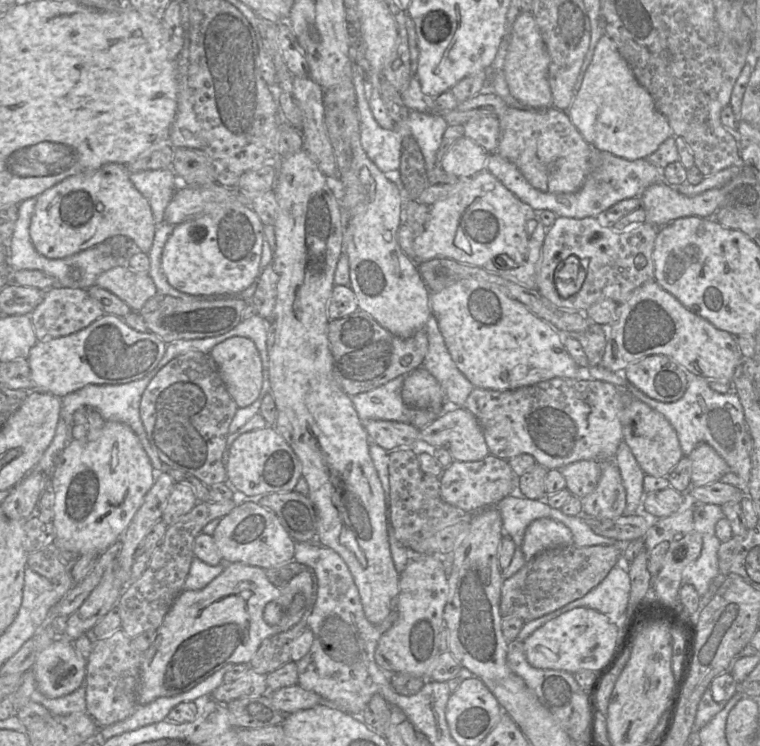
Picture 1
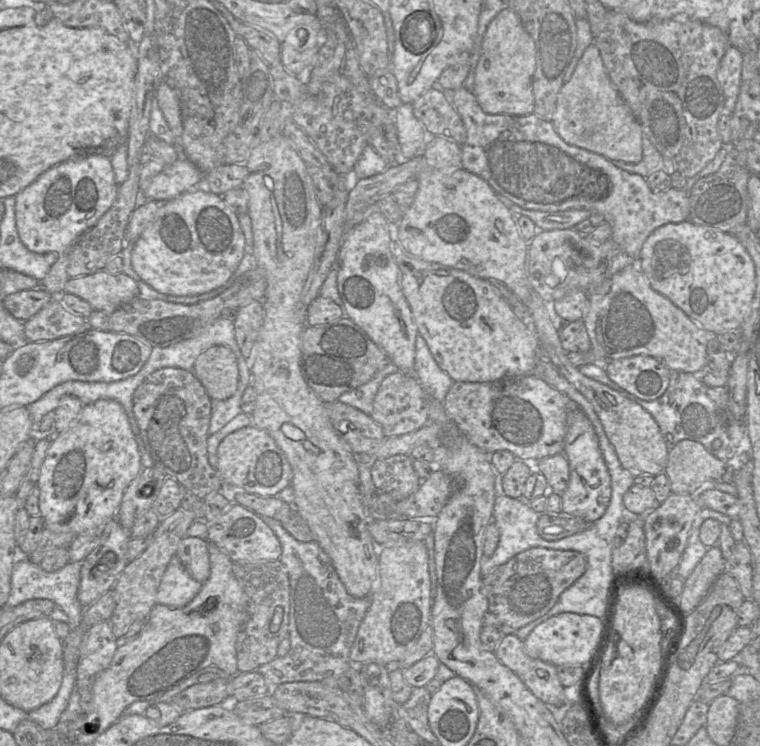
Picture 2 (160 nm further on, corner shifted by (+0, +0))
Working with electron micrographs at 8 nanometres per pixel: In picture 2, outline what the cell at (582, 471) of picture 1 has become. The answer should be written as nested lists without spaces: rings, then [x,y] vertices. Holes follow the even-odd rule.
[[[564,454],[545,457],[537,462],[533,460],[522,461],[531,468],[532,472],[540,472],[544,475],[549,486],[549,491],[561,495],[567,488],[570,469]]]

